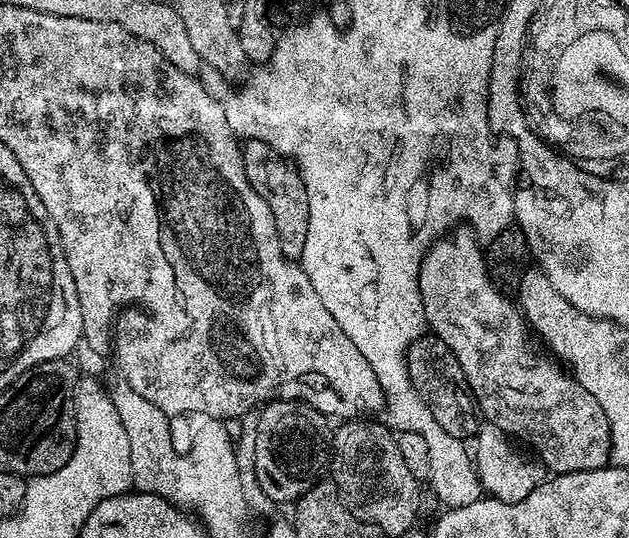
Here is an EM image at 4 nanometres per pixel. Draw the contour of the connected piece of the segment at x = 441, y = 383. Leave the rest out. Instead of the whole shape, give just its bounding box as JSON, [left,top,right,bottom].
[405,336,479,439]

